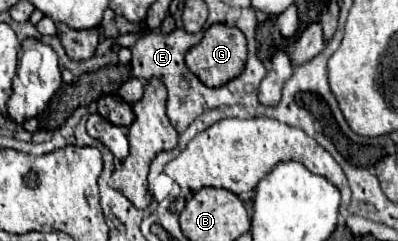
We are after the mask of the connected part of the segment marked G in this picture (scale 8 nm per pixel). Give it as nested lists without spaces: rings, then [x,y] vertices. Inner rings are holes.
[[[212,24],[198,46],[190,48],[186,54],[186,66],[196,74],[200,82],[204,82],[210,88],[224,86],[232,78],[236,78],[246,64],[246,38],[238,28],[230,28],[226,24]]]

